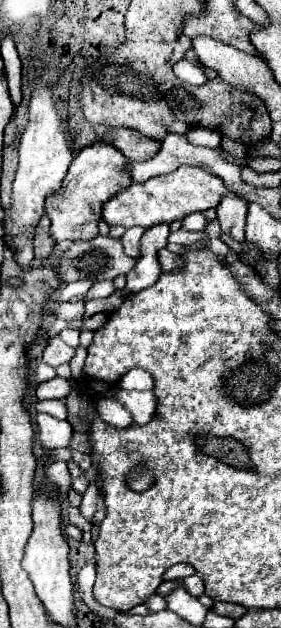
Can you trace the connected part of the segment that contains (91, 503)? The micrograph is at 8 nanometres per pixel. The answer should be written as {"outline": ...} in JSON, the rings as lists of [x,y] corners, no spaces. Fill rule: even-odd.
{"outline":[[[89,484],[89,488],[85,490],[85,494],[83,494],[83,502],[81,502],[81,506],[79,506],[79,510],[81,510],[81,514],[85,516],[85,520],[93,520],[93,514],[95,514],[95,510],[97,510],[97,496],[99,496],[99,488],[95,486],[95,484]]]}

